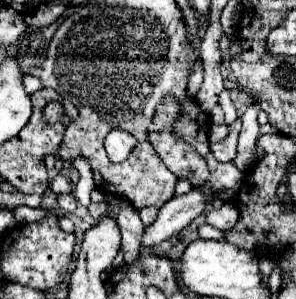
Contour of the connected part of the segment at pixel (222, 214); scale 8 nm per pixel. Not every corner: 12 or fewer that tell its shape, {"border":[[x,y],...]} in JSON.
{"border":[[232,203],[206,213],[206,223],[220,231],[234,227],[238,209]]}

